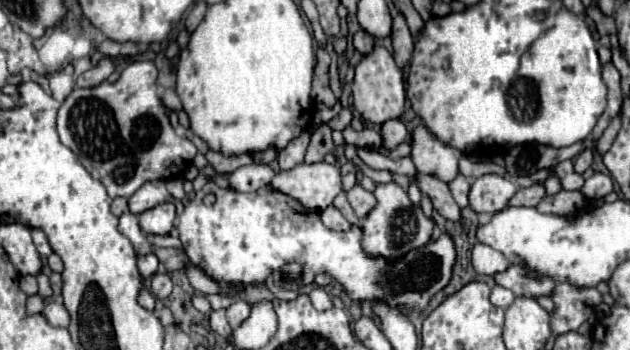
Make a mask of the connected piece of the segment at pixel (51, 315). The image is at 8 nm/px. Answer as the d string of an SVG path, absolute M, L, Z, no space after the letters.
M56 302L46 304L46 308L44 308L42 314L44 314L44 318L46 318L52 326L56 326L56 328L66 328L68 322L70 322L70 314L66 312L66 308L64 308L62 304L56 304Z

